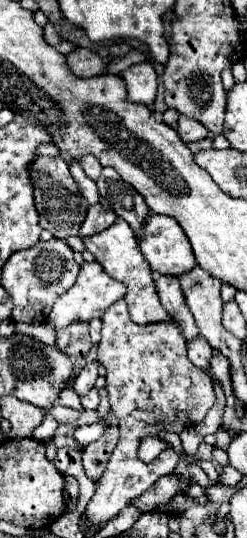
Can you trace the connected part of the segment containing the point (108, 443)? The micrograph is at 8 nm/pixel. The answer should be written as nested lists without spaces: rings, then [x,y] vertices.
[[[108,414],[104,418],[104,422],[108,422],[110,430],[104,436],[100,436],[96,442],[88,444],[82,452],[84,472],[92,482],[100,480],[100,476],[106,470],[106,464],[110,460],[110,452],[116,448],[116,442],[118,442],[118,420],[112,414]]]

